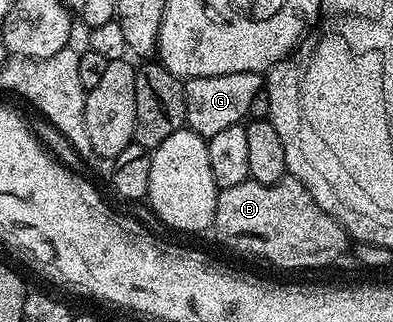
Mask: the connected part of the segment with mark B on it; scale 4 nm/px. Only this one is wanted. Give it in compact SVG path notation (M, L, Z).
M288 175L275 185L249 179L245 183L237 183L237 187L219 190L213 233L229 248L252 253L255 257L264 257L271 265L280 265L283 269L319 269L322 265L333 264L347 249L347 233L339 223L315 202L313 195L303 184Z

